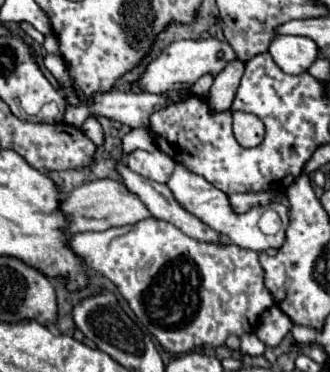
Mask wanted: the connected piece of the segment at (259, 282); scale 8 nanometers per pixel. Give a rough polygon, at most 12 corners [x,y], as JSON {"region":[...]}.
{"region":[[146,219],[76,233],[170,353],[274,305],[258,253]]}

